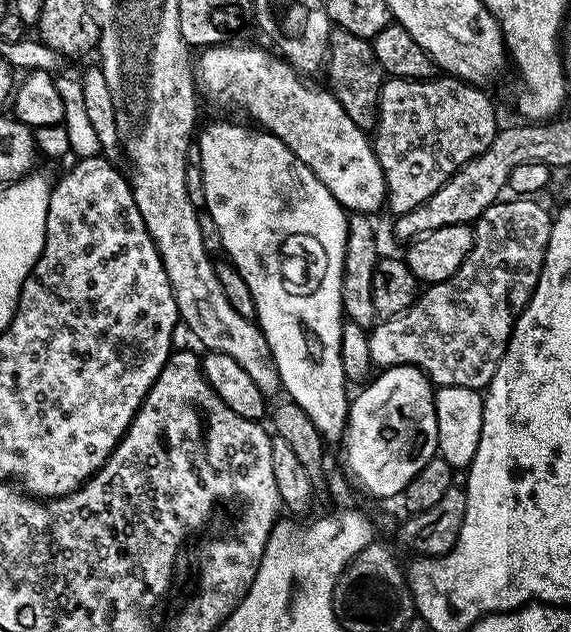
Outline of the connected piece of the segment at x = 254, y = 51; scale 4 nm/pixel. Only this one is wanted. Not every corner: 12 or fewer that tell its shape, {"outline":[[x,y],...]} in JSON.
{"outline":[[204,47],[194,81],[283,140],[348,213],[386,205],[370,137],[276,53]]}

